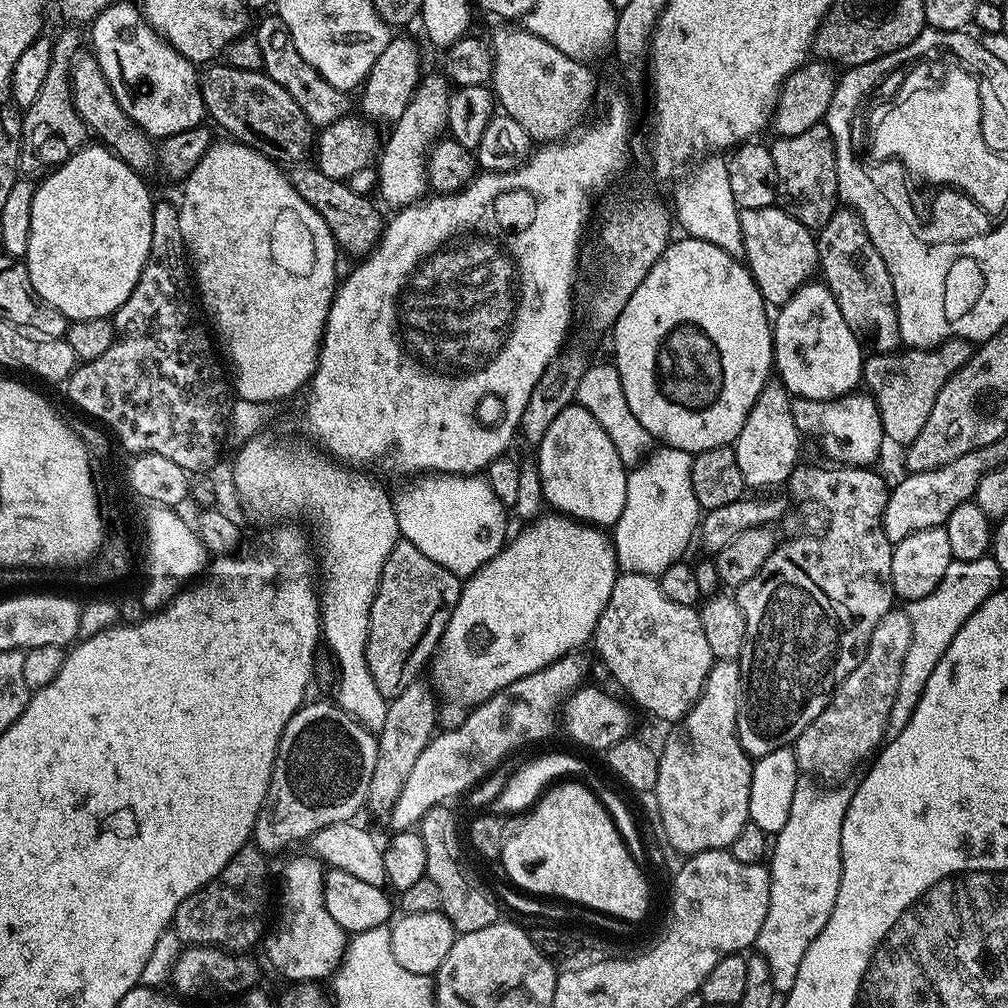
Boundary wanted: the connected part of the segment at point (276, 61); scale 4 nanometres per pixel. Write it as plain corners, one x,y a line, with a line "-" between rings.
269,14
256,29
254,28
254,35
259,49
262,50
264,75
278,82
278,86
282,86
282,90
286,90
286,94
290,94
290,98
294,98
294,102
302,106
302,114
306,114
309,125
324,130
329,126
339,125
349,115
349,93
330,86
330,82
326,82
326,78
318,74
318,70
314,70
304,61
302,54
298,54
294,42
288,37
288,28
280,16

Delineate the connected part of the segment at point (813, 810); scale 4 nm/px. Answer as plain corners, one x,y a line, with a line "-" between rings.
797,779
794,802
790,802
790,818
786,818
786,826
775,833
770,848
770,906
754,945
768,964
773,986
780,994
788,993
794,986
798,966
802,966
810,942
818,938
834,910
842,866
842,822
852,797
851,787
819,788
808,780
811,779

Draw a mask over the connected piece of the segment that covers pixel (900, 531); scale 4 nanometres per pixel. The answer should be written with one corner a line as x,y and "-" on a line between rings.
997,442
986,448
963,452
960,456
953,457
947,464
942,464
937,468
930,468
925,472
908,472
905,475
905,480
900,480
897,484
894,484
894,487
888,493
888,501
884,511
886,538
895,542
916,532
917,528
938,528
947,524
949,514
959,504
971,501
975,497
980,477
988,469
997,467
1005,459
1003,446
1003,443

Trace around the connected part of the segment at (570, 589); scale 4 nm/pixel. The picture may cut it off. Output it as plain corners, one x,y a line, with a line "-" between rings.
563,514
540,516
528,524
490,562
463,581
452,617
440,636
430,661
430,687
438,701
441,721
459,722
479,704
506,686
550,666
558,658
575,653
593,639
596,623
610,602
618,575
618,553
607,531

